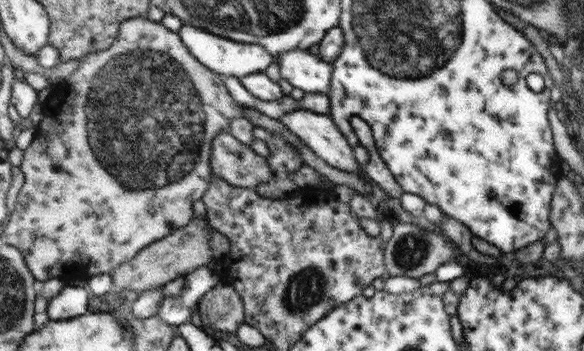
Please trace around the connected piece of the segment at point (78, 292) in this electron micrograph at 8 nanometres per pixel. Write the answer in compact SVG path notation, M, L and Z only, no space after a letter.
M65 286L48 302L48 317L50 320L59 321L85 315L90 308L90 296L88 288Z

